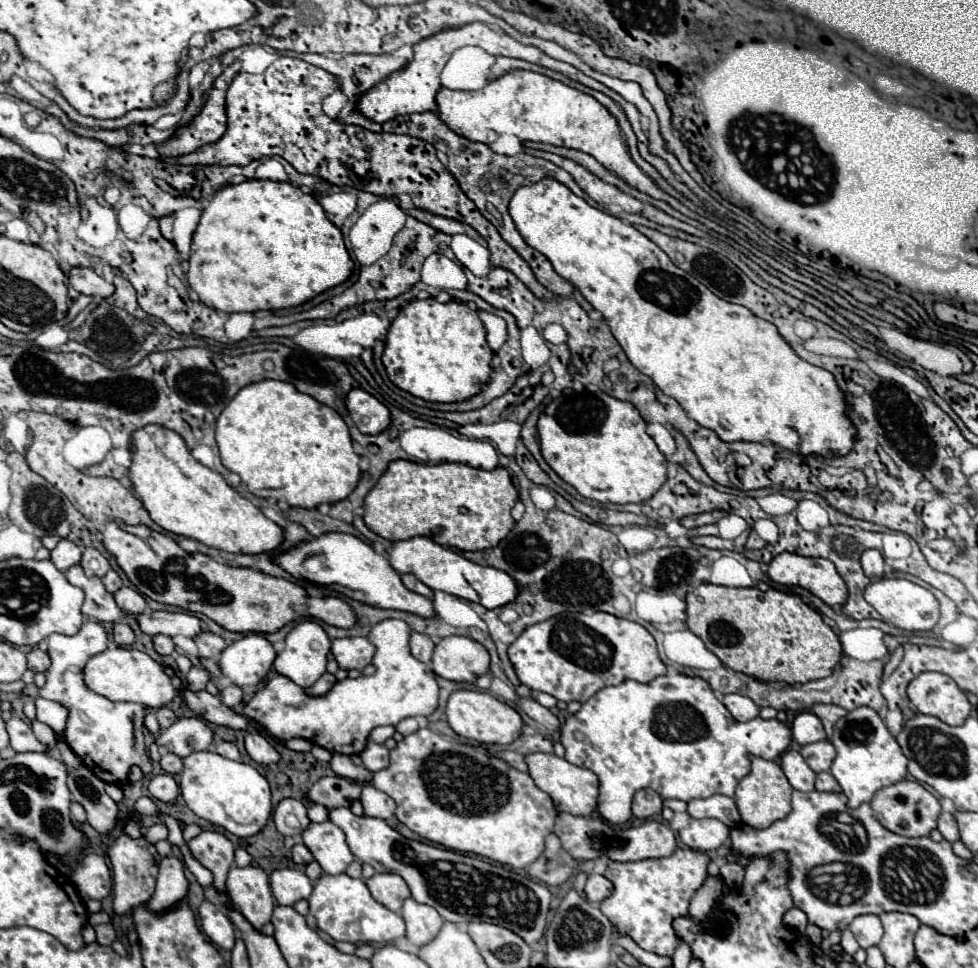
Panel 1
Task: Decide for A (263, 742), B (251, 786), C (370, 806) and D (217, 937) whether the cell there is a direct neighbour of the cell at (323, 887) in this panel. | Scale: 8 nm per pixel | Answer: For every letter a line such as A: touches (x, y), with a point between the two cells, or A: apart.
A: apart
B: apart
C: apart
D: apart

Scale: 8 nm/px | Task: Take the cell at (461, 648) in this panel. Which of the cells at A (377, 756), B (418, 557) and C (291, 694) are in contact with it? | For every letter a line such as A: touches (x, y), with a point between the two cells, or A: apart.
A: apart
B: apart
C: touches (432, 670)

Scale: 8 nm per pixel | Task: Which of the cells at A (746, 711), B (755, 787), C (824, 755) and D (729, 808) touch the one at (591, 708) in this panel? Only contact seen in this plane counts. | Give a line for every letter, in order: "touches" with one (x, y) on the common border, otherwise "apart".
A: touches (733, 716)
B: touches (750, 769)
C: touches (814, 742)
D: touches (710, 796)

